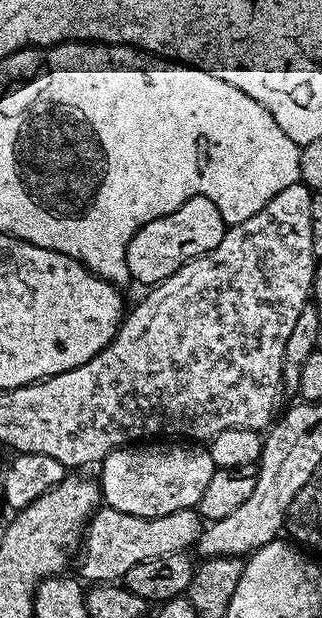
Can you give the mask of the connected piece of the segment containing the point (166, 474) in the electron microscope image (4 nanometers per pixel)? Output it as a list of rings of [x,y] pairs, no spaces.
[[[127,445],[119,447],[117,451],[112,452],[106,459],[102,460],[100,464],[100,470],[102,470],[100,490],[105,506],[120,509],[120,513],[147,514],[146,483],[150,486],[155,501],[162,503],[159,507],[156,507],[157,514],[166,515],[172,509],[189,504],[191,502],[189,489],[182,487],[177,495],[174,492],[174,479],[205,481],[212,477],[216,468],[209,450],[205,446],[178,446],[182,447],[150,447],[147,451],[134,451],[138,449]]]

